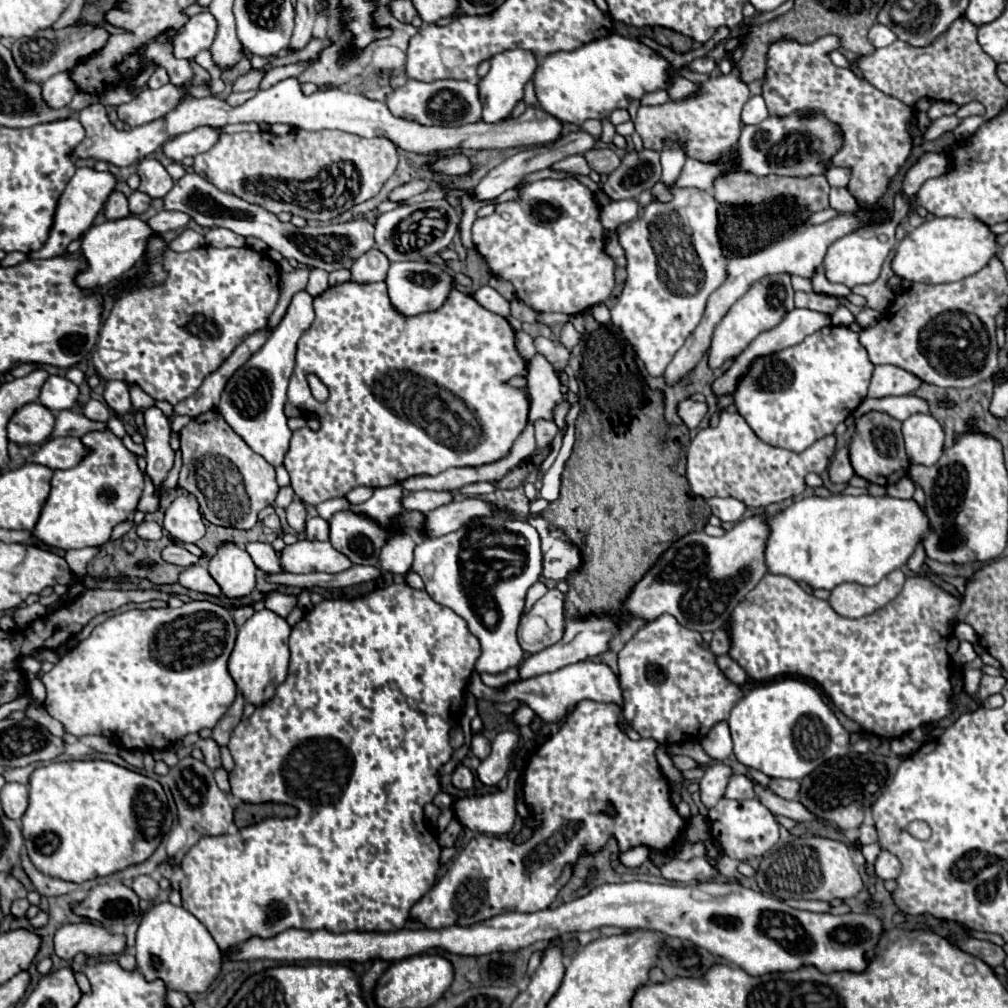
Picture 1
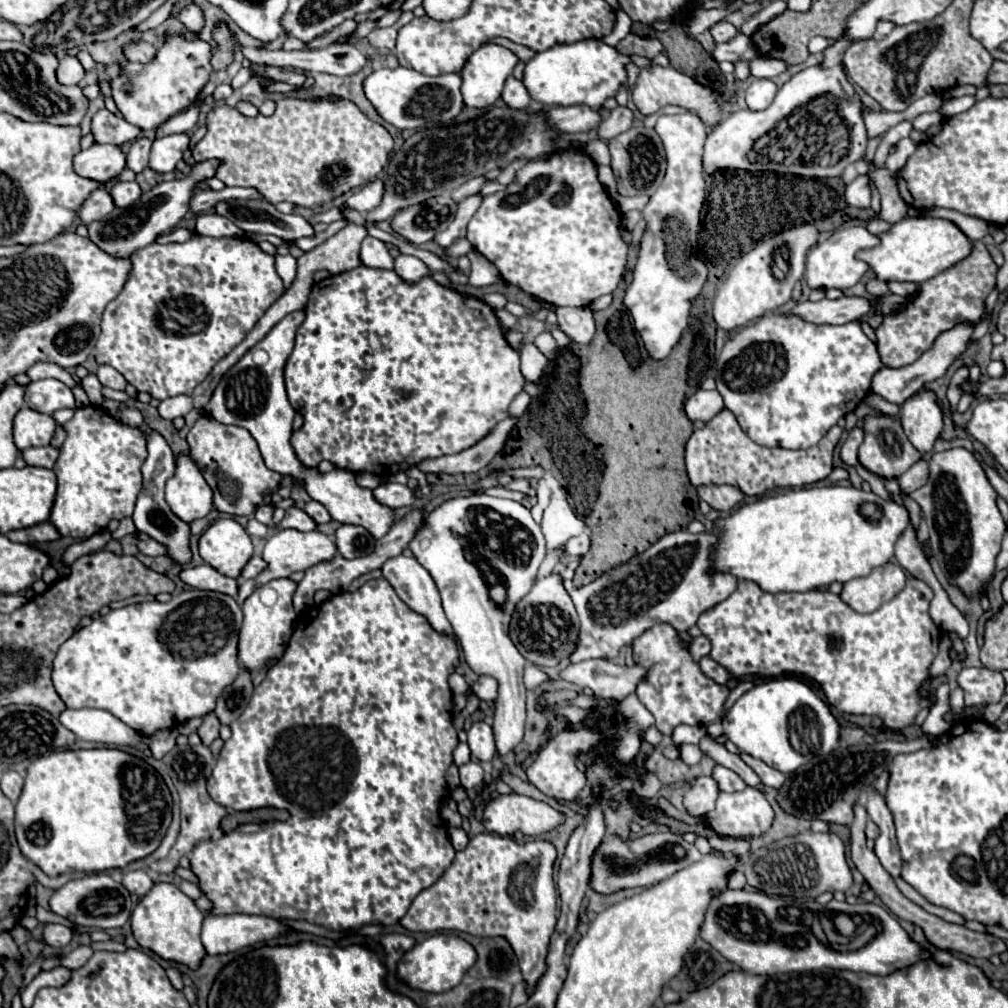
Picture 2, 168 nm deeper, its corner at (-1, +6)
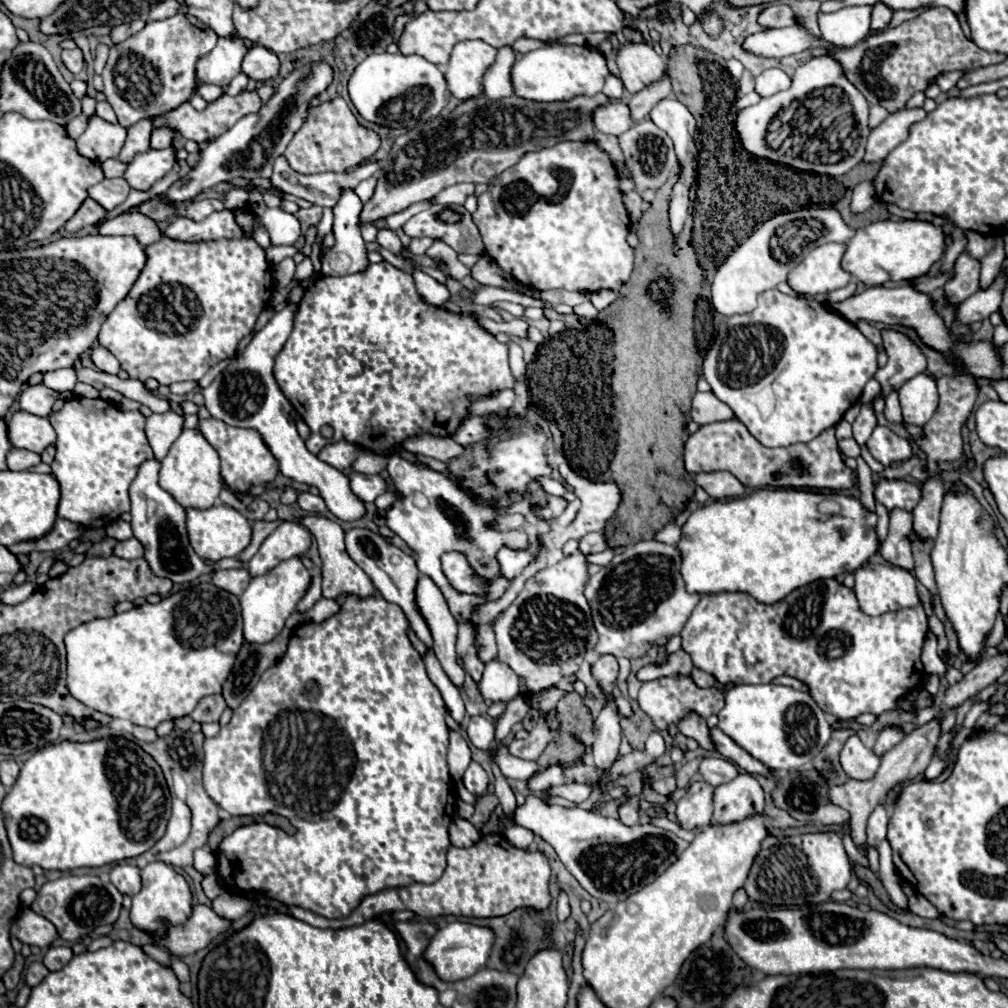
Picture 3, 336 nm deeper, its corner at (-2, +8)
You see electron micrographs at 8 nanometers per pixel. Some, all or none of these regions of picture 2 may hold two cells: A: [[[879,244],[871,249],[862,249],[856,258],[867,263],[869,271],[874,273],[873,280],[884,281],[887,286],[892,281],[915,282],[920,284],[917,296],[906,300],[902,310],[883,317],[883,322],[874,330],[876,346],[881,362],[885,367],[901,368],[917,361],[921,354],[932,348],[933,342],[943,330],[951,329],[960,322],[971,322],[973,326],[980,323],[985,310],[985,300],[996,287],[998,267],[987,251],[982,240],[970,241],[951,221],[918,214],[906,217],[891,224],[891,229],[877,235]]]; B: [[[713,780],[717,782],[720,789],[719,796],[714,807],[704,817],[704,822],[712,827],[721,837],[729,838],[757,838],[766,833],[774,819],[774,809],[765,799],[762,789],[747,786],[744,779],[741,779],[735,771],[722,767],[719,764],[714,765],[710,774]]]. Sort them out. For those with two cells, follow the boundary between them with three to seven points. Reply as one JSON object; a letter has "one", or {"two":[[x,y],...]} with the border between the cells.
{"A":{"two":[[972,241],[969,254],[920,284]]},"B":{"two":[[747,786],[740,790],[720,791]]}}

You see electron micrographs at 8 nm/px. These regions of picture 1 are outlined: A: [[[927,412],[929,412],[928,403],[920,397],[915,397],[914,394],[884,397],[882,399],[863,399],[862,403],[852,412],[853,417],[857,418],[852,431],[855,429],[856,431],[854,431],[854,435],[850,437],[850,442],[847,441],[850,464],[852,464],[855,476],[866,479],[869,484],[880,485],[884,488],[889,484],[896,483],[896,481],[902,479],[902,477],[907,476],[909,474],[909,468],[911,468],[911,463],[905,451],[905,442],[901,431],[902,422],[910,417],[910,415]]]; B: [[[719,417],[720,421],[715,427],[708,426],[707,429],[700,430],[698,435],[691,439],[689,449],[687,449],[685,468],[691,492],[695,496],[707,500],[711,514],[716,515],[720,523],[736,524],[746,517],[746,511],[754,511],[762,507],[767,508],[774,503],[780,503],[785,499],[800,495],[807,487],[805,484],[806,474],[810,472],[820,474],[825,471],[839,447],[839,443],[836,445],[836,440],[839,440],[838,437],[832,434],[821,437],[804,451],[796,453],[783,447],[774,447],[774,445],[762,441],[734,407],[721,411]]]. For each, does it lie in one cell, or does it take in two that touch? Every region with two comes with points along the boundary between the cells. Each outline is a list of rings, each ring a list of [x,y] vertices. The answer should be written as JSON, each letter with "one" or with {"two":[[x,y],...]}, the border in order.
{"A":{"two":[[857,418],[869,410],[881,410],[903,421]]},"B":{"two":[[707,500],[712,496],[733,496],[739,499],[748,510]]}}

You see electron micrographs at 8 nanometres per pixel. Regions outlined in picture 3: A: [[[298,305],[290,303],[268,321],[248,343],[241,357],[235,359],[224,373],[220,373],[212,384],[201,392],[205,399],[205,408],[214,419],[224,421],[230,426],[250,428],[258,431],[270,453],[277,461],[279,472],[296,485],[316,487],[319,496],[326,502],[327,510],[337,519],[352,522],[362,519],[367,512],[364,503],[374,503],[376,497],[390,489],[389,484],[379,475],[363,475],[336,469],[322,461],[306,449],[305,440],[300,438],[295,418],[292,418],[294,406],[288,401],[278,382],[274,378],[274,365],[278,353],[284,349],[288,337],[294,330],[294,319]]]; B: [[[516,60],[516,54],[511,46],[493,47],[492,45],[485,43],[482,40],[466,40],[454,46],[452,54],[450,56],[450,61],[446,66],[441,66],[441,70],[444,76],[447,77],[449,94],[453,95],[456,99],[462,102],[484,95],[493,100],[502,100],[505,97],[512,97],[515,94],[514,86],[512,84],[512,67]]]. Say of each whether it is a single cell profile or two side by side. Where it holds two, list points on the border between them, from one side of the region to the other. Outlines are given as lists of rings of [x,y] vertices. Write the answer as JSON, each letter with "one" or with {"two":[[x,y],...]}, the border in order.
{"A":{"two":[[348,473],[349,487],[365,501]]},"B":{"two":[[498,49],[491,67],[483,75],[483,93]]}}

